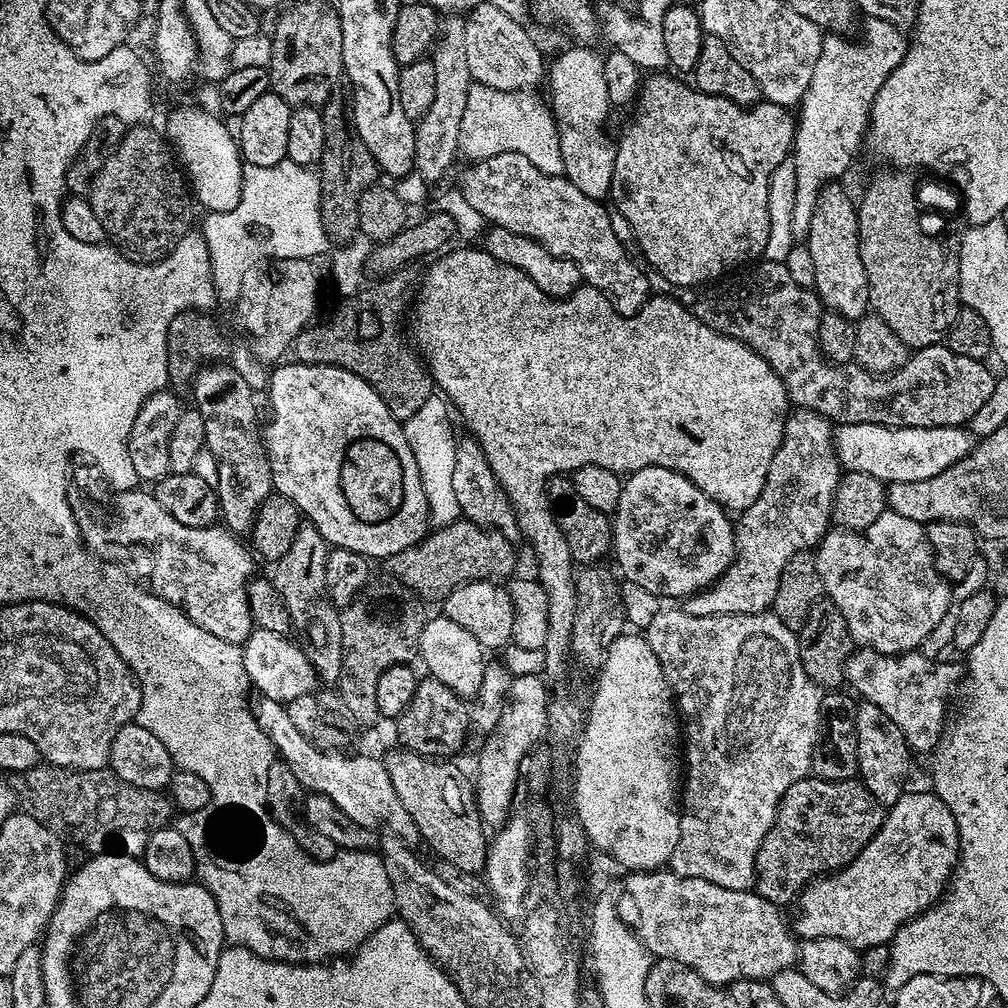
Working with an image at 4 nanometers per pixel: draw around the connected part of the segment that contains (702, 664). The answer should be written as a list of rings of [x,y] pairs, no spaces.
[[[664,606],[647,626],[646,639],[662,662],[686,729],[686,783],[671,871],[726,886],[726,890],[749,891],[756,879],[758,846],[762,846],[762,838],[774,822],[780,799],[794,782],[812,771],[812,751],[820,729],[821,689],[802,666],[797,633],[782,626],[771,611],[695,616],[680,606]]]

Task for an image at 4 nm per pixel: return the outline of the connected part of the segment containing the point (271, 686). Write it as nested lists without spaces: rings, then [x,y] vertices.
[[[257,627],[243,644],[243,666],[249,681],[268,700],[287,704],[301,694],[313,693],[318,685],[318,677],[307,651],[294,644],[287,635]]]

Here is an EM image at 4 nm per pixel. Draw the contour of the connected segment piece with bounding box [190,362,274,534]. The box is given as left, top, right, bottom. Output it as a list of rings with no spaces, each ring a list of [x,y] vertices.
[[[228,362],[211,363],[207,367],[202,367],[191,384],[190,392],[196,395],[194,406],[206,422],[204,447],[207,455],[212,455],[212,460],[216,463],[214,487],[216,497],[220,500],[220,516],[223,527],[237,534],[251,533],[252,524],[256,521],[260,507],[266,502],[266,498],[273,495],[274,492],[268,451],[264,449],[262,439],[262,428],[259,423],[256,425],[257,393],[248,385],[246,378],[242,378],[242,374],[238,374],[238,370]]]

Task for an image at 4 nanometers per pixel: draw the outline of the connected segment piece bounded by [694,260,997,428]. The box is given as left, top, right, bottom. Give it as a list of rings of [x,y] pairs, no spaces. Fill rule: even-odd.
[[[756,262],[739,274],[729,275],[719,282],[712,282],[695,297],[696,316],[710,330],[721,332],[735,340],[741,340],[758,358],[762,358],[782,378],[788,391],[789,401],[796,408],[817,412],[831,420],[833,425],[877,424],[891,428],[958,428],[967,425],[978,414],[978,409],[994,394],[997,377],[992,376],[989,366],[983,360],[966,358],[954,354],[947,343],[931,344],[929,348],[917,348],[898,370],[888,376],[874,376],[856,363],[830,364],[820,353],[818,322],[822,305],[812,288],[804,288],[790,275],[787,263]]]

